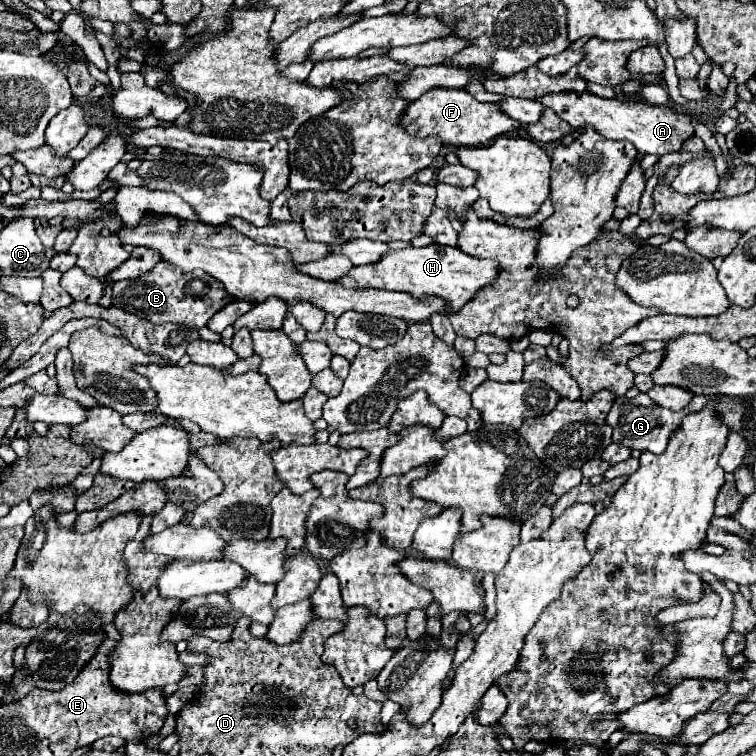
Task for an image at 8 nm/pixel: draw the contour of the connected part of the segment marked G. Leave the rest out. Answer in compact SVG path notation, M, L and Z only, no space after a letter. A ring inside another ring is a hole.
M642 392L636 398L630 398L630 400L626 396L616 396L616 400L612 402L612 410L606 416L606 424L614 430L612 442L624 444L624 446L636 448L636 450L650 450L654 454L662 454L666 450L666 444L668 444L668 438L670 438L672 430L676 426L680 426L686 412L700 410L708 402L710 402L710 396L694 396L682 412L670 412L670 410L660 408L658 404L654 404L648 398L648 394L642 394Z

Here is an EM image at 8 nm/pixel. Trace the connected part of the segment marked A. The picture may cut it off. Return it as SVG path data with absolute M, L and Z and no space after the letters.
M564 92L556 96L540 96L540 100L536 102L544 104L546 108L552 108L572 128L594 126L594 130L602 134L604 138L628 140L642 154L664 156L668 152L678 152L682 142L694 134L690 116L666 106L652 106L646 102L632 102L632 100L618 100L618 98L600 98L592 92L582 92L580 96L576 96L574 92Z

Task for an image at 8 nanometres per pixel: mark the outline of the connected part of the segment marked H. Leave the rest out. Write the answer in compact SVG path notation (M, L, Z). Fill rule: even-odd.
M428 244L422 248L406 246L402 250L388 250L388 256L380 264L354 266L348 276L342 276L338 282L344 288L382 288L382 290L400 290L410 292L412 296L434 294L452 302L450 310L460 310L476 290L486 284L492 284L498 276L498 262L472 258L466 252L454 246Z

